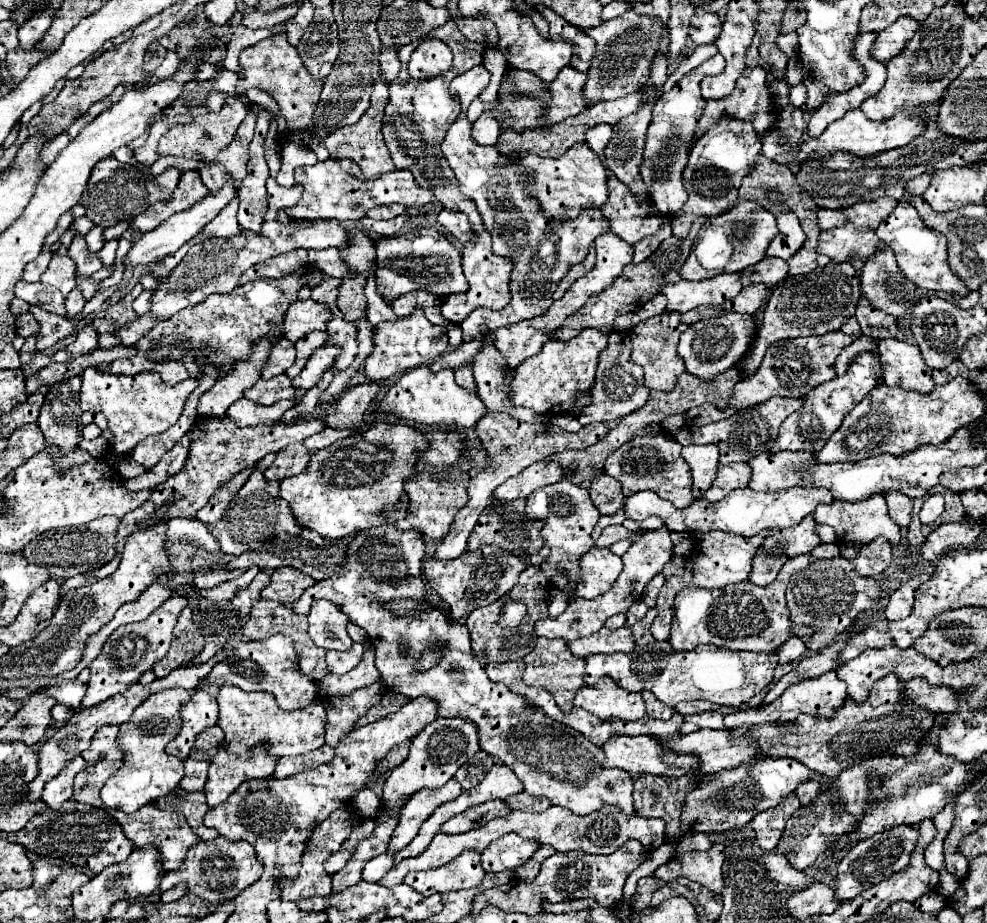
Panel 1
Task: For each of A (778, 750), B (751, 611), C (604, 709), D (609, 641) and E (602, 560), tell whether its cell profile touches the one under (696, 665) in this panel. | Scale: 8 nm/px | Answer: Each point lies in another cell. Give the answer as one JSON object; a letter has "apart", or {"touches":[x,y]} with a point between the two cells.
{"A":"apart","B":{"touches":[718,647]},"C":{"touches":[615,682]},"D":{"touches":[610,653]},"E":"apart"}

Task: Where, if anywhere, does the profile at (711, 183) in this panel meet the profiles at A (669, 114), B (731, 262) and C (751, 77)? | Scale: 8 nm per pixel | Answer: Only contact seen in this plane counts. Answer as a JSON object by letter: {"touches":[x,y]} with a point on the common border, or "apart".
{"A":{"touches":[682,174]},"B":{"touches":[722,213]},"C":{"touches":[735,118]}}

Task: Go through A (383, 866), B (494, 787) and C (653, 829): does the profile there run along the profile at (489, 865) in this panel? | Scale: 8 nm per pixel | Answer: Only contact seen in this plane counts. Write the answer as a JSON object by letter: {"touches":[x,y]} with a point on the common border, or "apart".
{"A":"apart","B":"apart","C":{"touches":[509,833]}}

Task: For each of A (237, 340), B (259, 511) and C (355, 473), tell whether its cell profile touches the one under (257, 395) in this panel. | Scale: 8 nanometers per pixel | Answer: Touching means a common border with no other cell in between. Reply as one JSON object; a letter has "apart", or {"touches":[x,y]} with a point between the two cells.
{"A":"apart","B":"apart","C":"apart"}

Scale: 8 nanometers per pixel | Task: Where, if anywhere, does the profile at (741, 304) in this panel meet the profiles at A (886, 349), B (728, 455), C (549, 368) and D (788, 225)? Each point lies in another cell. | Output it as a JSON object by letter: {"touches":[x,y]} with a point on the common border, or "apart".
{"A":"apart","B":"apart","C":"apart","D":"apart"}

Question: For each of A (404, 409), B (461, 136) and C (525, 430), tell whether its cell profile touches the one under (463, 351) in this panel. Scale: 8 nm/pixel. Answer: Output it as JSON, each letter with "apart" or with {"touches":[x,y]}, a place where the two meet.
{"A":{"touches":[440,370]},"B":{"touches":[476,339]},"C":"apart"}

